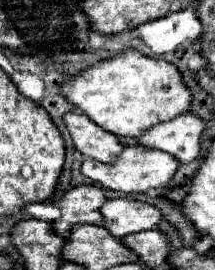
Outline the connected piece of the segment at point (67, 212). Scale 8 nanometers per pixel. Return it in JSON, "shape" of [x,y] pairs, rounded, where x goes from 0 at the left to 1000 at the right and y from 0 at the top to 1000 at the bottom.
{"shape":[[[367,685],[312,707],[274,744],[256,744],[284,774],[284,804],[247,826],[247,848],[284,878],[321,878],[330,848],[377,826],[470,833],[479,796],[460,789],[460,759],[479,759],[498,730],[442,685]]]}

